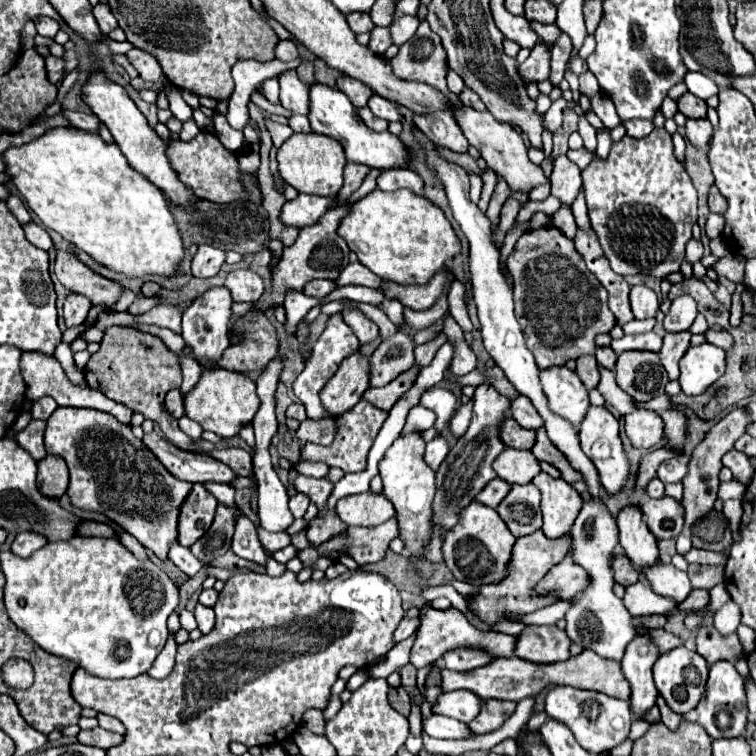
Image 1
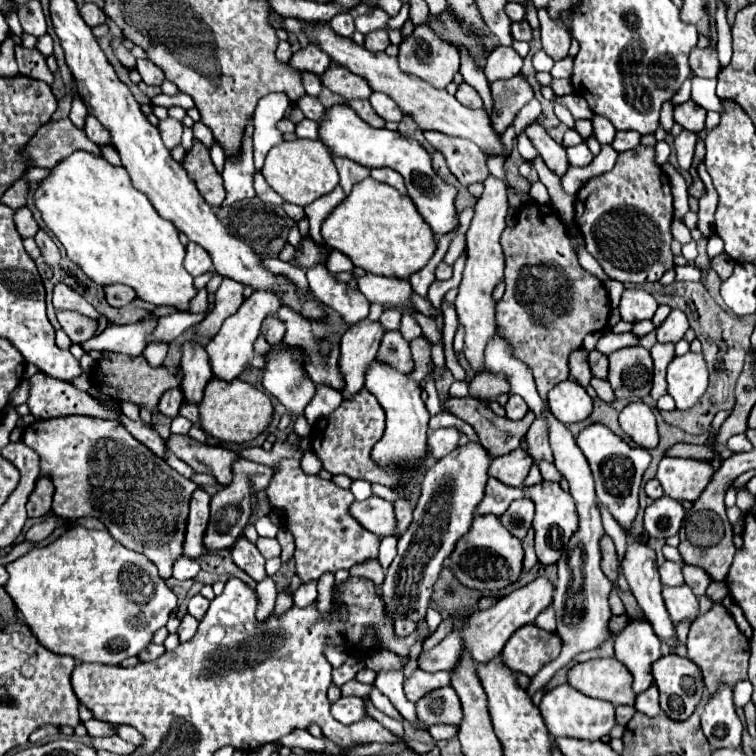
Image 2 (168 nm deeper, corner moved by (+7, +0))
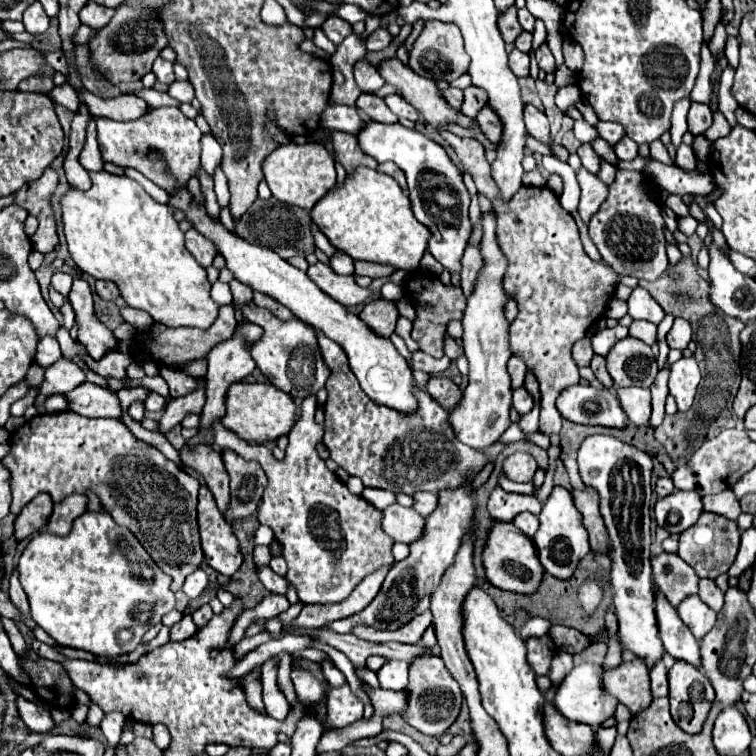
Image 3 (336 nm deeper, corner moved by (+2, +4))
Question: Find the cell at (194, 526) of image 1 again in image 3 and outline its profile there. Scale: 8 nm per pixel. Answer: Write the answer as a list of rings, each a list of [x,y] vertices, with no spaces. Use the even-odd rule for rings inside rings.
[[[202,486],[198,498],[198,526],[204,562],[224,576],[232,576],[242,564],[242,554],[232,528],[216,506],[212,492]]]

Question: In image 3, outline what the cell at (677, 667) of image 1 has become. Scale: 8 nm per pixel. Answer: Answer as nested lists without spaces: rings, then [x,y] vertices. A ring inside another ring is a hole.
[[[676,660],[668,670],[670,712],[674,722],[688,734],[698,734],[714,700],[710,680],[684,660]]]

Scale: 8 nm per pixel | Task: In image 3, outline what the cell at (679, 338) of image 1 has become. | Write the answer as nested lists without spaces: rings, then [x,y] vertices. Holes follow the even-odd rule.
[[[668,366],[662,368],[654,380],[654,384],[650,386],[652,392],[652,418],[650,418],[650,426],[660,426],[662,418],[664,418],[664,402],[668,396]]]

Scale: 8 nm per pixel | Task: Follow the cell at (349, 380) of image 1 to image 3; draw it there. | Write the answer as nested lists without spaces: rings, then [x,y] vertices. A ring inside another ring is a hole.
[[[372,300],[360,312],[360,320],[364,320],[364,324],[368,324],[368,328],[372,328],[372,332],[376,332],[378,336],[388,338],[394,332],[398,320],[396,304],[388,300]]]

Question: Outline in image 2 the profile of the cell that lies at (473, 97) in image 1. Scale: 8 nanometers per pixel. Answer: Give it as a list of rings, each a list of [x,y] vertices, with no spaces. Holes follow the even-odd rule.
[[[465,82],[459,86],[455,98],[457,98],[463,106],[467,106],[467,108],[483,108],[483,100],[481,100],[481,96],[477,94],[477,90],[471,88],[471,86],[465,84]]]

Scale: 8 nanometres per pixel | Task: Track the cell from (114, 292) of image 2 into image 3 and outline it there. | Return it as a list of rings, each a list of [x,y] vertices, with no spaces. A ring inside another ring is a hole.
[[[98,280],[96,282],[96,292],[98,292],[98,296],[102,298],[102,300],[116,300],[116,298],[120,298],[120,292],[118,292],[118,288],[116,288],[116,284],[112,284],[112,282],[108,282],[108,280]]]

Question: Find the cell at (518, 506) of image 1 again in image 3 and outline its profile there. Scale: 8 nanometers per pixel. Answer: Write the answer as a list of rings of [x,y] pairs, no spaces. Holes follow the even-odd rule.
[[[522,512],[520,516],[516,516],[516,518],[512,520],[512,524],[514,524],[516,528],[520,528],[528,538],[532,538],[532,536],[536,534],[536,530],[538,530],[538,516],[534,516],[534,514],[530,514],[530,512]]]

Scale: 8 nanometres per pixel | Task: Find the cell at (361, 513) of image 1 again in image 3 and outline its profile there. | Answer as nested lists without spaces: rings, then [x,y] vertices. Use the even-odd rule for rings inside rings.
[[[392,504],[382,510],[382,530],[396,542],[410,544],[418,540],[424,530],[424,516],[420,516],[414,508]]]

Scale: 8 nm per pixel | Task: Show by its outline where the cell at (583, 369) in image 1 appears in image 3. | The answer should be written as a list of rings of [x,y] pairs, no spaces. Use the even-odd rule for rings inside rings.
[[[582,338],[582,340],[578,340],[578,342],[574,344],[574,348],[572,348],[572,358],[574,358],[574,362],[576,362],[578,368],[590,366],[592,356],[594,356],[594,350],[592,350],[592,344],[590,344],[590,338]]]

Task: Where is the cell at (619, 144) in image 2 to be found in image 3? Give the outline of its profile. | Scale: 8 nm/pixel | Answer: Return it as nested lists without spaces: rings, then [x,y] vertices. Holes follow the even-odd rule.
[[[624,136],[616,146],[614,152],[620,160],[634,160],[638,156],[638,144],[634,140],[628,140],[628,136]]]

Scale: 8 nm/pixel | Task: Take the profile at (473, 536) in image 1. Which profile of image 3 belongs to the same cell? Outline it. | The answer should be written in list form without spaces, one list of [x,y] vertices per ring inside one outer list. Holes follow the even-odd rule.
[[[492,522],[492,528],[488,530],[486,544],[482,550],[482,564],[486,580],[500,588],[510,592],[534,592],[542,580],[544,568],[540,568],[540,560],[536,556],[534,542],[526,538],[512,522]]]

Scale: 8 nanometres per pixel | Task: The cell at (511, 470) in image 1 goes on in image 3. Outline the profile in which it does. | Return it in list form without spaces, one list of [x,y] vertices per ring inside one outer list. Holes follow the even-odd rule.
[[[514,452],[502,464],[502,472],[512,482],[530,482],[534,478],[536,468],[538,468],[538,464],[536,464],[534,456],[528,452]]]

